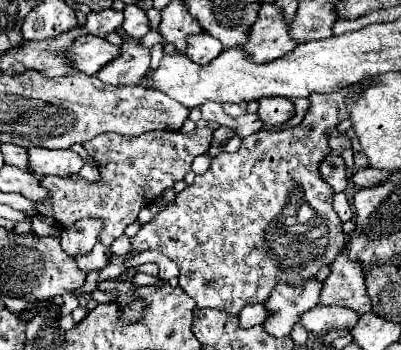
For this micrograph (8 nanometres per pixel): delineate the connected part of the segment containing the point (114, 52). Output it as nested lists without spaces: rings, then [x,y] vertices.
[[[81,36],[73,50],[69,50],[69,60],[73,60],[73,68],[83,74],[97,74],[105,64],[119,56],[121,46],[115,46],[99,36]]]

